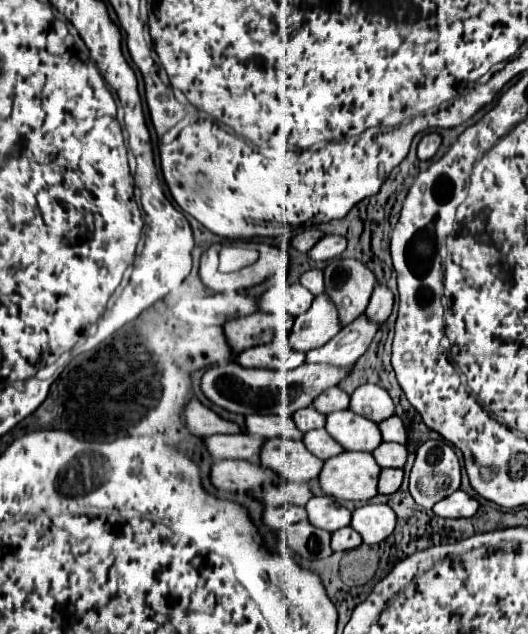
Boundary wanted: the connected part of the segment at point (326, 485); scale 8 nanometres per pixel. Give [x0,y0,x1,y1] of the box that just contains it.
[319,451,379,501]

